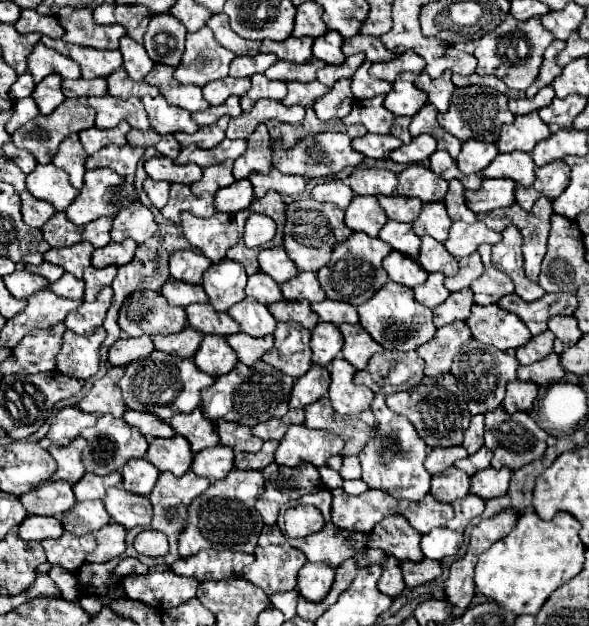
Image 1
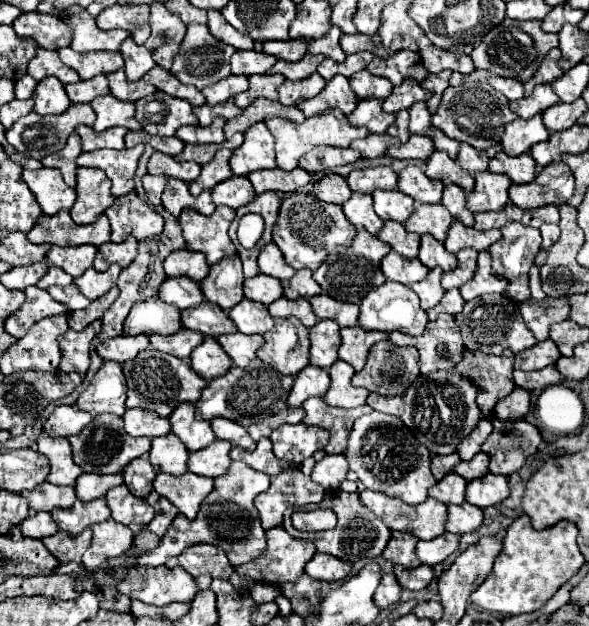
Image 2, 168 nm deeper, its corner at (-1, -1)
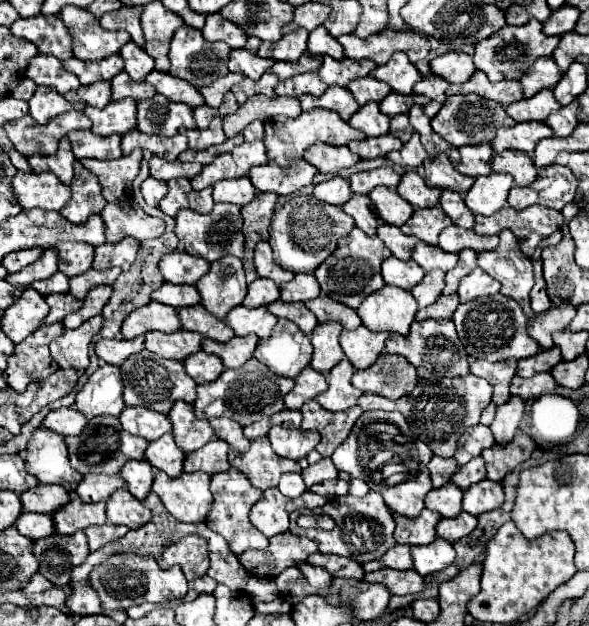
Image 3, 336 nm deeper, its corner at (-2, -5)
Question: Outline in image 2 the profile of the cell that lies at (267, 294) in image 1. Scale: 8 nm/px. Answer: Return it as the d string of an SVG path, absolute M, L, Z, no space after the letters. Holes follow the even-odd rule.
M258 274L254 278L248 278L244 282L244 296L254 300L254 302L262 302L262 304L272 304L274 300L282 298L282 286L280 280L266 276L266 274Z

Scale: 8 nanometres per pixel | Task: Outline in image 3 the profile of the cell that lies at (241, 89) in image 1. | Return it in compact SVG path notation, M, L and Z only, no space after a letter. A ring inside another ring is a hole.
M229 72L227 76L223 76L223 80L215 80L215 84L211 84L211 86L207 86L207 88L201 88L199 92L203 94L205 102L207 102L211 108L219 108L223 96L231 90L231 86L241 84L243 80L245 80L243 74L231 74L231 72Z

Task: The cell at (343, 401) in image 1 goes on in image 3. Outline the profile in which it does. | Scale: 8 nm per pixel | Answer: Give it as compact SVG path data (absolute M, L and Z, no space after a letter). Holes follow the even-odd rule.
M343 358L333 370L329 370L329 374L327 374L329 388L327 388L327 392L323 392L317 398L317 402L325 410L339 412L339 410L357 406L357 400L363 396L363 392L351 384L353 372L355 372L355 368L349 364L347 358Z

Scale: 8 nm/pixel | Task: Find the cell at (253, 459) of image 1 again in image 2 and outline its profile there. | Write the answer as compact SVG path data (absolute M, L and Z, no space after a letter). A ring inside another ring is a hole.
M262 438L254 452L248 452L244 448L232 448L230 456L232 456L232 460L242 460L256 472L262 472L268 476L276 476L276 474L284 472L286 468L302 468L302 464L290 464L290 462L278 460L272 452L270 438Z

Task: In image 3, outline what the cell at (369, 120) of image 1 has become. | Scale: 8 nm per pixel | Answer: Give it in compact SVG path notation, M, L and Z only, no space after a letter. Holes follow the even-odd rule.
M367 102L351 116L349 124L357 130L363 130L367 136L383 136L389 132L389 120L389 116L383 116L379 112L377 102Z

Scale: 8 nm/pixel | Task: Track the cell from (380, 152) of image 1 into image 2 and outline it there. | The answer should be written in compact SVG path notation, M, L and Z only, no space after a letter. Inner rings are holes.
M368 134L362 140L354 140L354 144L350 144L354 150L358 150L362 154L362 158L378 158L382 154L386 154L386 148L392 144L400 144L398 138L392 138L390 134Z

